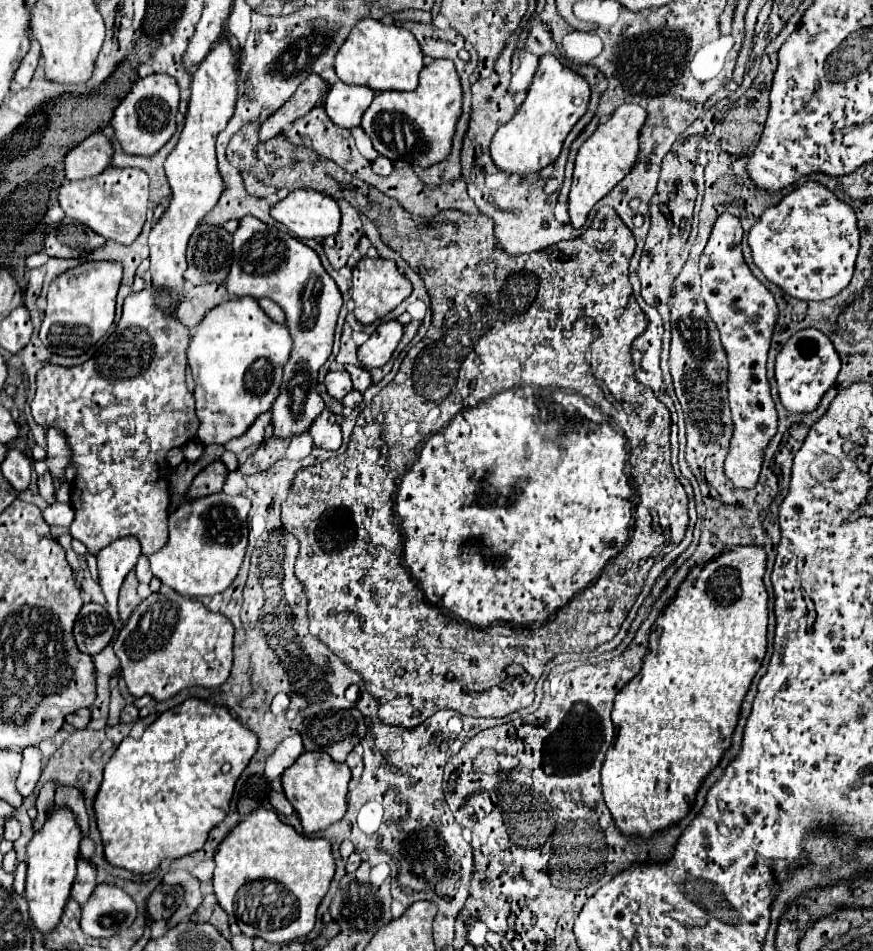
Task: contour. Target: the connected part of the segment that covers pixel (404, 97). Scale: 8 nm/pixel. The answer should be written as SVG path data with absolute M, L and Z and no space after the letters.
M434 59L430 65L426 65L420 73L420 83L414 91L382 91L376 93L372 105L366 109L362 117L362 129L372 139L374 149L388 157L390 161L406 161L410 165L418 165L422 169L432 167L440 161L446 161L452 151L452 139L458 125L458 119L462 115L462 85L460 75L452 61L448 59Z

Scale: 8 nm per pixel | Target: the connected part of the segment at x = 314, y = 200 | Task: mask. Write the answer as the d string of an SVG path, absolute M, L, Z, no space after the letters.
M296 189L292 191L286 199L274 203L270 215L284 223L290 231L290 235L298 237L298 239L316 239L316 241L324 241L326 237L330 235L336 235L338 233L338 227L340 227L340 207L338 203L324 195L324 193L318 193L318 191L312 191L312 189Z

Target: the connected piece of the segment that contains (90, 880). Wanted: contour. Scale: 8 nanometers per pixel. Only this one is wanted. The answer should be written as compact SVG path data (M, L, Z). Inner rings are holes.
M80 857L78 859L78 873L76 873L76 879L74 879L74 885L72 885L72 899L76 899L80 905L84 905L88 901L88 897L92 895L96 887L96 867Z

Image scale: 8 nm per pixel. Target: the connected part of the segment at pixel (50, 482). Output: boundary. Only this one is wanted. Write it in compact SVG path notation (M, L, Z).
M46 471L42 477L38 477L38 487L40 487L40 495L42 495L48 503L54 503L54 479L50 477L48 471Z

